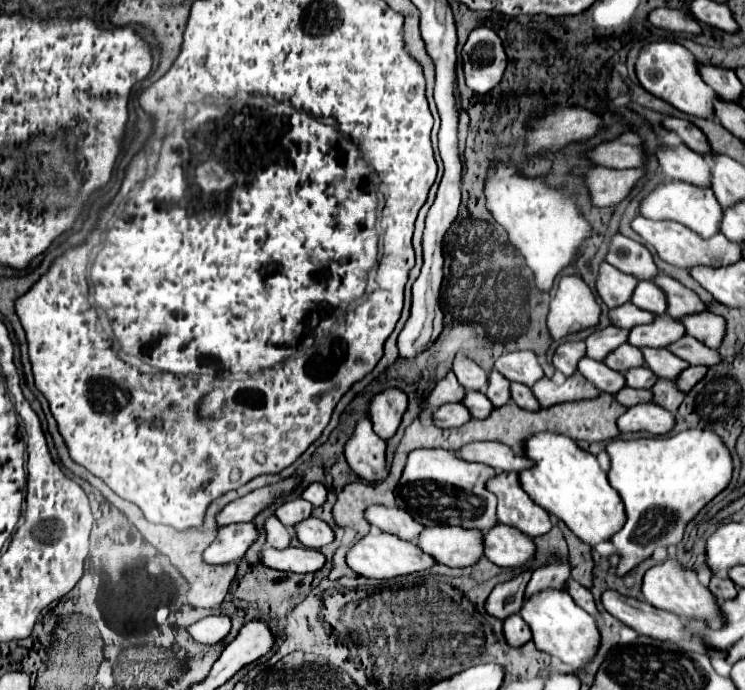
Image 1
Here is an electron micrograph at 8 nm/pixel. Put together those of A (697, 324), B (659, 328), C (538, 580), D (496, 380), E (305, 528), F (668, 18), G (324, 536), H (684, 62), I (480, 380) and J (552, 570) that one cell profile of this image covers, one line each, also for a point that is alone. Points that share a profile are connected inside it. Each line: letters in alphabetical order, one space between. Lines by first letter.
A
B
C J
D
E G
F
H
I

